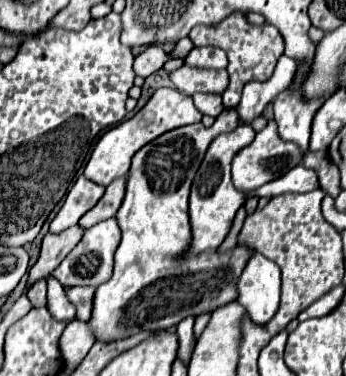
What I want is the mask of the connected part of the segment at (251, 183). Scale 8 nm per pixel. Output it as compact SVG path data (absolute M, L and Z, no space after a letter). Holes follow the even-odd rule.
M269 120L267 126L261 132L257 132L255 140L233 158L233 184L235 184L235 188L249 192L253 188L259 188L259 186L275 180L277 174L279 176L287 174L291 168L299 166L299 162L303 162L303 152L299 150L299 146L295 146L295 142L285 142L281 136L277 136L275 120ZM273 160L275 160L275 164L279 162L279 172L277 172L277 166L273 166Z

